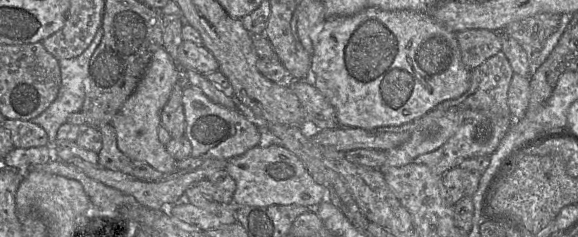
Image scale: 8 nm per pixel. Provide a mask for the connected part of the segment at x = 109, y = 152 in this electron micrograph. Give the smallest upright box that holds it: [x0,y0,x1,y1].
[98,123,133,174]

